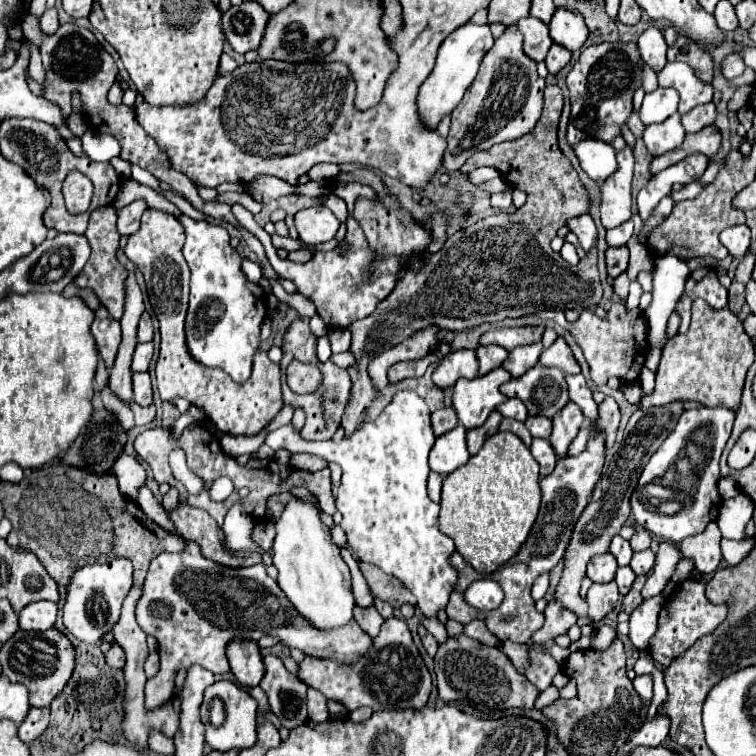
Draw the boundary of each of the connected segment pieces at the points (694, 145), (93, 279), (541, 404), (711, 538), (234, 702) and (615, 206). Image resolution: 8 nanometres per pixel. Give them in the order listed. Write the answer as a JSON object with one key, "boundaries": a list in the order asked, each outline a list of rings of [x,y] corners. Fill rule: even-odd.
{"boundaries":[[[[714,124],[706,126],[700,132],[686,134],[682,146],[678,146],[670,154],[664,154],[664,156],[658,156],[658,158],[652,160],[650,174],[658,174],[660,170],[664,170],[664,168],[668,168],[668,166],[692,156],[692,154],[698,154],[698,152],[706,154],[708,158],[714,158],[716,152],[720,150],[720,142],[722,142],[722,134],[720,134],[720,130]]],[[[112,206],[96,208],[90,214],[90,224],[88,224],[88,230],[86,230],[86,238],[88,238],[88,242],[92,246],[92,254],[90,254],[86,266],[76,276],[74,282],[80,288],[84,288],[84,286],[94,288],[94,292],[98,294],[102,306],[106,306],[110,310],[110,316],[120,320],[122,312],[124,312],[124,280],[126,280],[126,270],[116,260],[116,248],[118,248],[118,242],[120,242],[120,234],[118,234],[118,228],[116,228],[116,210]]],[[[540,364],[530,368],[524,376],[502,384],[502,392],[510,398],[522,398],[530,416],[544,414],[552,418],[570,400],[564,372],[558,368],[542,368]]],[[[710,522],[698,536],[688,536],[680,542],[680,552],[690,558],[698,572],[712,574],[720,564],[720,530],[716,522]]],[[[218,680],[214,682],[212,686],[206,688],[204,692],[204,702],[200,706],[200,720],[206,728],[206,744],[210,744],[214,750],[218,752],[226,752],[226,750],[242,750],[242,748],[250,748],[256,744],[256,700],[246,692],[242,690],[238,684],[230,682],[230,680]],[[214,700],[220,700],[224,704],[224,722],[220,726],[214,726],[212,728],[212,722],[210,722],[210,710],[214,706]]],[[[626,146],[618,152],[618,170],[602,184],[602,224],[616,228],[630,220],[630,186],[634,176],[634,156]]]]}

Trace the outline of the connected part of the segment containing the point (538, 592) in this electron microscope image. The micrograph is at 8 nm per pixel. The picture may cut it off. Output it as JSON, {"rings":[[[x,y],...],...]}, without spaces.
{"rings":[[[542,574],[532,586],[532,598],[540,600],[546,594],[546,590],[548,590],[548,574]]]}

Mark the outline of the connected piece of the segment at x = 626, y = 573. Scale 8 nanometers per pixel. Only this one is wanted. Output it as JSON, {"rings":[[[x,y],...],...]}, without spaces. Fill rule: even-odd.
{"rings":[[[622,566],[622,568],[618,568],[614,580],[616,580],[618,588],[620,588],[620,594],[628,594],[628,592],[630,592],[634,578],[636,578],[636,574],[632,572],[630,566]]]}

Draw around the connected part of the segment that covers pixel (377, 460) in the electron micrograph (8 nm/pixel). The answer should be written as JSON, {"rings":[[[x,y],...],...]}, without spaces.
{"rings":[[[410,390],[398,392],[390,406],[372,422],[368,422],[362,430],[352,434],[350,438],[344,438],[342,442],[306,442],[298,436],[298,432],[292,428],[292,424],[282,426],[274,432],[268,432],[266,444],[272,450],[286,448],[288,452],[310,452],[314,456],[320,456],[328,462],[338,462],[342,466],[342,482],[336,494],[336,508],[342,512],[342,528],[348,536],[348,546],[354,550],[356,558],[362,562],[374,564],[386,574],[398,578],[402,586],[406,586],[416,598],[418,608],[426,618],[436,618],[440,610],[446,610],[446,604],[450,600],[450,594],[456,588],[458,582],[458,570],[450,564],[450,556],[456,552],[454,540],[440,532],[438,528],[438,512],[440,504],[432,504],[428,496],[428,454],[436,442],[436,436],[430,426],[430,410],[426,402]]]}

